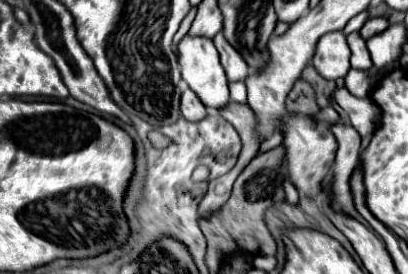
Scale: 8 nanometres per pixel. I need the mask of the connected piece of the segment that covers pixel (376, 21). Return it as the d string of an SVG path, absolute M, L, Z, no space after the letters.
M370 18L370 20L366 20L366 24L362 26L360 36L362 36L364 40L368 40L368 38L384 32L386 28L388 28L388 20L384 20L384 18Z

